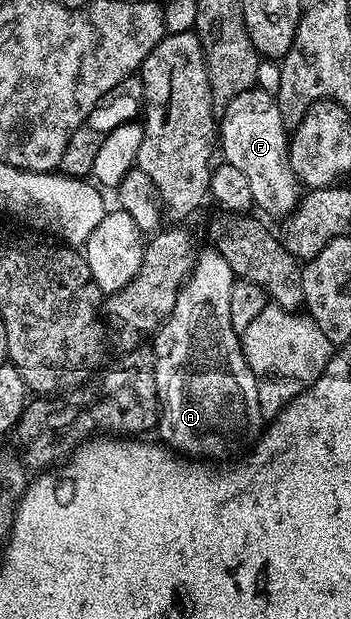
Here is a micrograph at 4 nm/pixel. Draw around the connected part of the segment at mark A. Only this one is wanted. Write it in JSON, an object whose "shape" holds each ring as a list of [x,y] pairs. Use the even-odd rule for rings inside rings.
{"shape":[[[199,250],[190,276],[178,290],[172,313],[153,336],[160,408],[156,434],[182,457],[222,461],[253,448],[264,430],[258,382],[242,352],[240,334],[232,329],[231,294],[235,280],[228,261],[218,250]]]}

